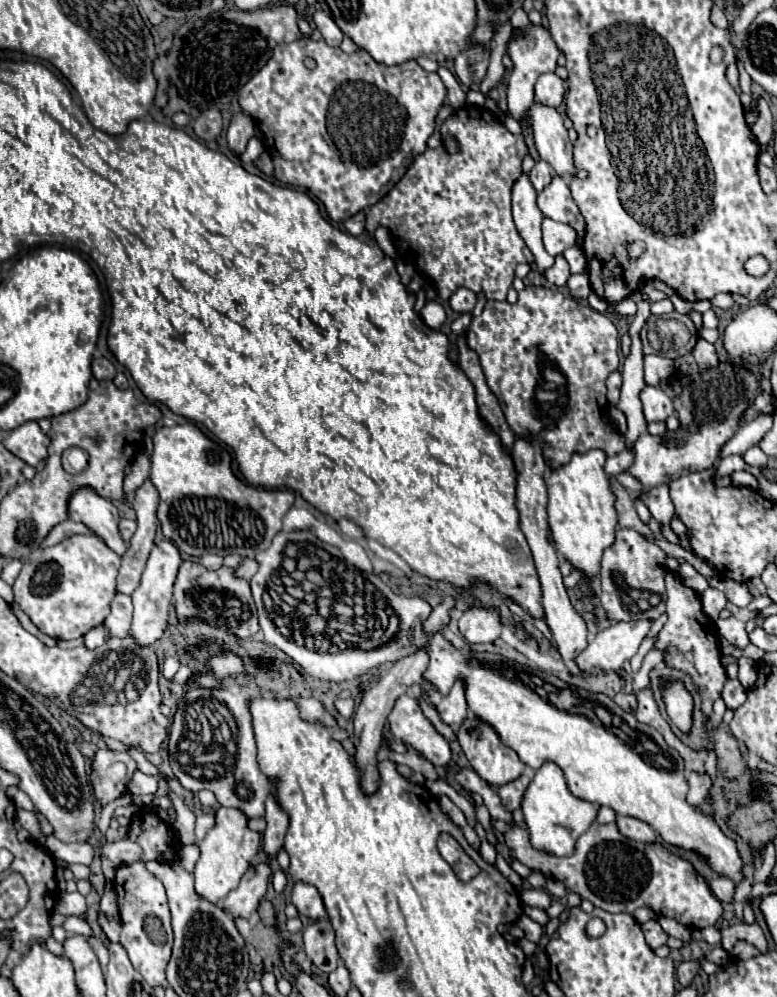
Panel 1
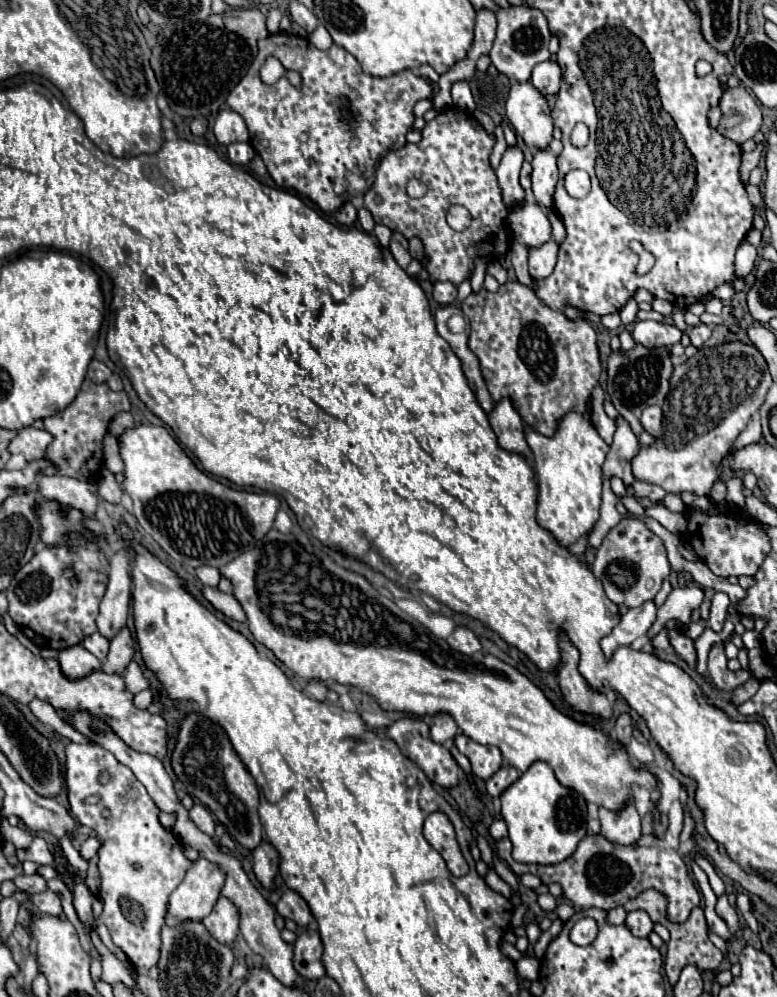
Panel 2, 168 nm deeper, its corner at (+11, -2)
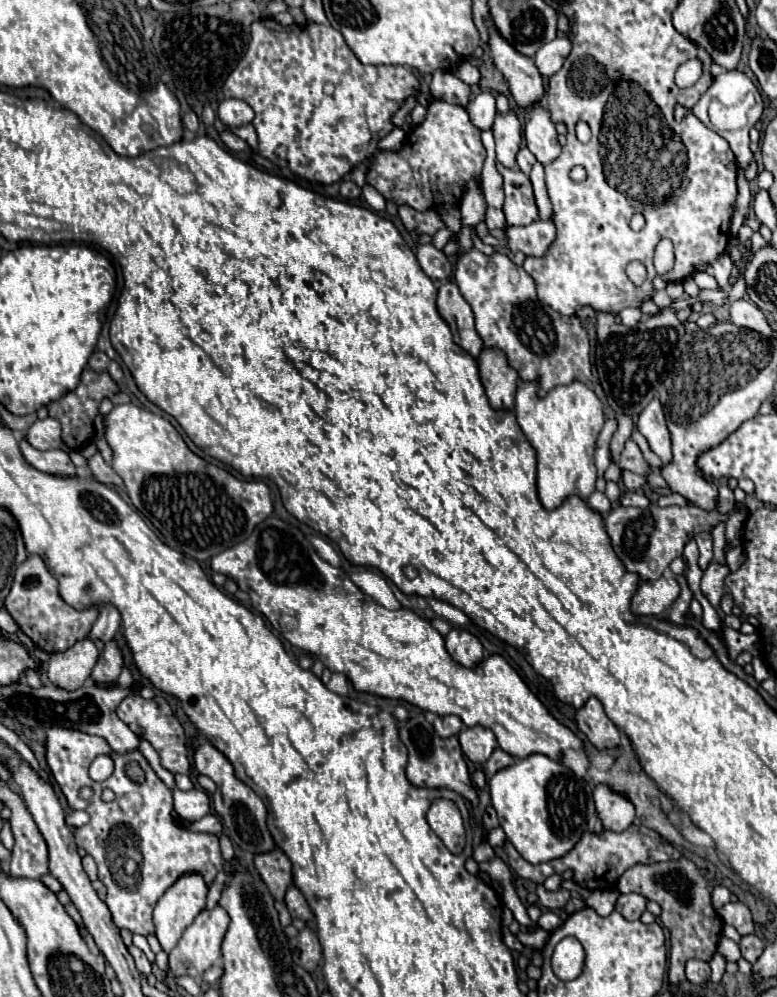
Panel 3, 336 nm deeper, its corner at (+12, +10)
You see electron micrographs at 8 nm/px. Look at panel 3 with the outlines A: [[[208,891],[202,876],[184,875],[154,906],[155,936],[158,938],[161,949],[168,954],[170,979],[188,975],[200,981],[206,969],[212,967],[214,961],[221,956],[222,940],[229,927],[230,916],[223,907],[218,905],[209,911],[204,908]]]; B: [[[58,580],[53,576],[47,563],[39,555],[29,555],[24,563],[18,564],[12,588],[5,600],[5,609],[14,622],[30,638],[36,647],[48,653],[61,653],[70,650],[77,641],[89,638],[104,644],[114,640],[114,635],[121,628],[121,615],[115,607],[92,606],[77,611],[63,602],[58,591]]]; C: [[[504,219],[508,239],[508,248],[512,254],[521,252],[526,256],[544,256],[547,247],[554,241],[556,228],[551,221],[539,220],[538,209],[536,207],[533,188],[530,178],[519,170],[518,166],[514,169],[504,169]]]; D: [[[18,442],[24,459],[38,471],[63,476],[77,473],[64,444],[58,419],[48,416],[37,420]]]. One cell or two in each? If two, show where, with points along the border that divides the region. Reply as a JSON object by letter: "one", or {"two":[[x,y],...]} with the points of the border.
{"A":{"two":[[204,908],[185,929],[169,953]]},"B":{"two":[[99,608],[95,621],[89,630],[89,637]]},"C":{"two":[[538,220],[522,226],[510,226],[506,230]]},"D":{"two":[[24,438],[39,449],[55,449],[60,447],[65,449]]}}

